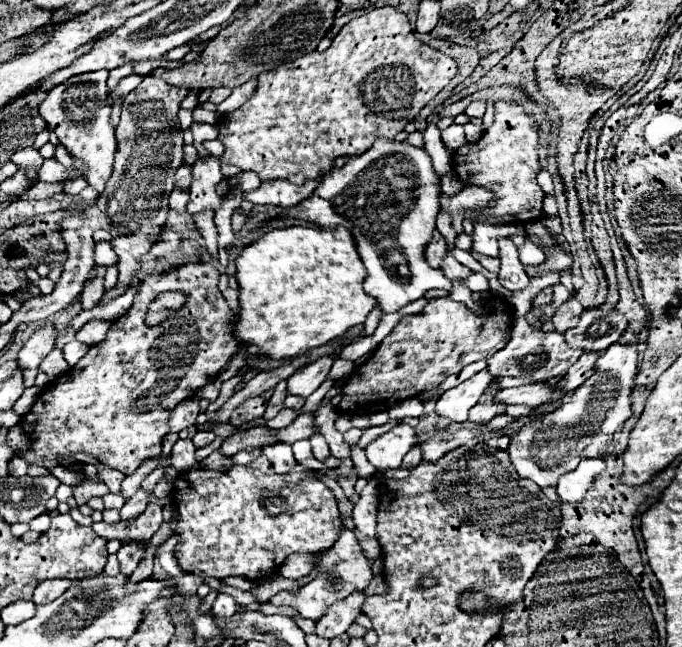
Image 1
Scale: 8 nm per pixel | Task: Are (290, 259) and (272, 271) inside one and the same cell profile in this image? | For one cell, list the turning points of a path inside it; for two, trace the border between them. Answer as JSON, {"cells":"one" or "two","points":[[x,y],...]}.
{"cells":"one","points":[[280,263]]}

